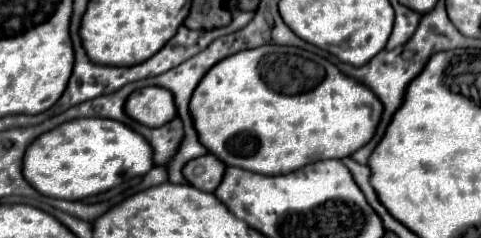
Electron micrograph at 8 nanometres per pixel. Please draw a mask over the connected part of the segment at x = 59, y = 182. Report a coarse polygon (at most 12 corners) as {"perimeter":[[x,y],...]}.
{"perimeter":[[112,119],[38,137],[22,173],[80,201],[154,167],[150,143]]}

